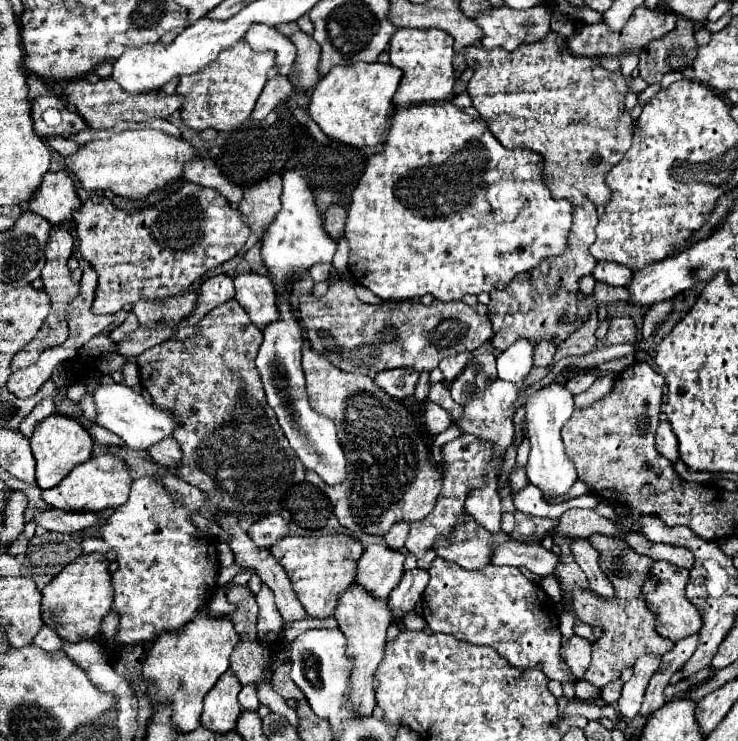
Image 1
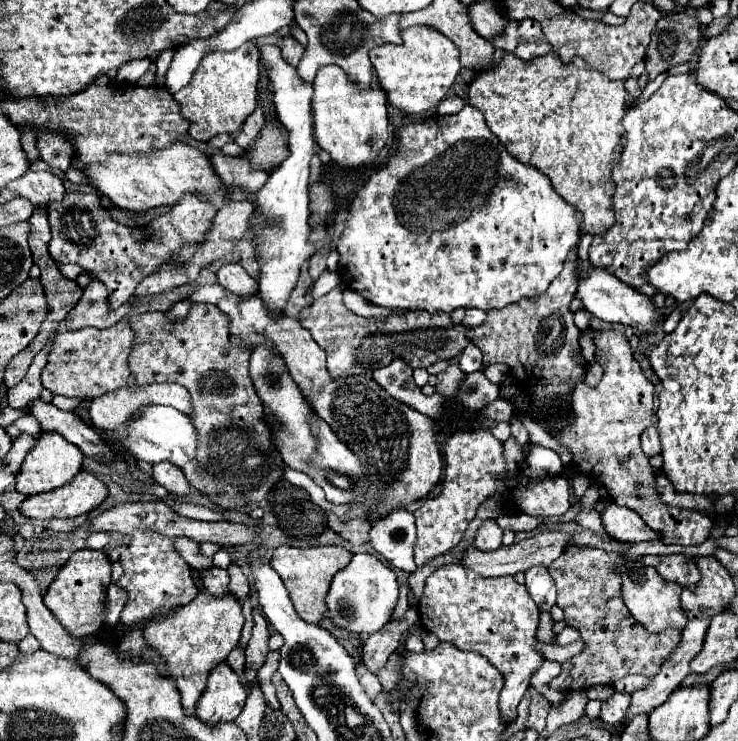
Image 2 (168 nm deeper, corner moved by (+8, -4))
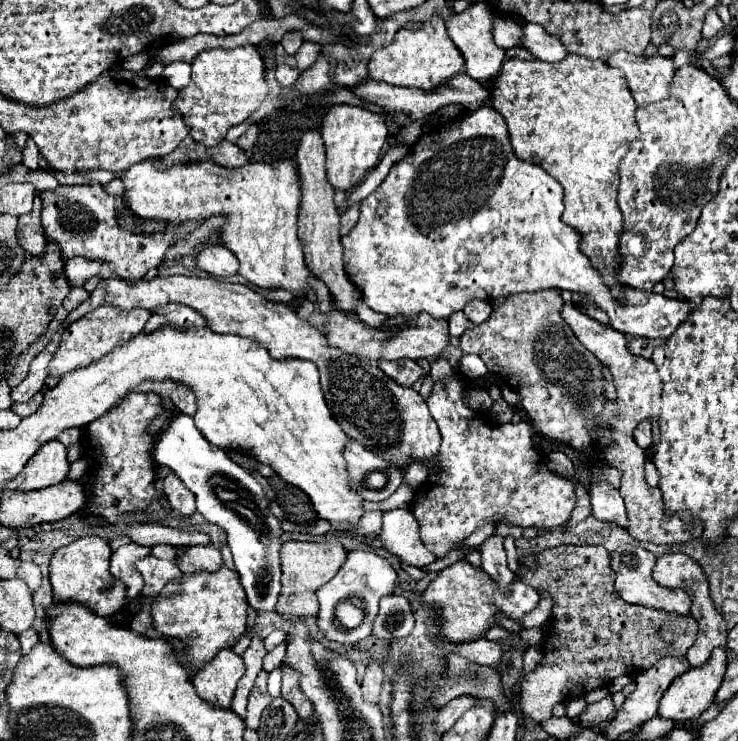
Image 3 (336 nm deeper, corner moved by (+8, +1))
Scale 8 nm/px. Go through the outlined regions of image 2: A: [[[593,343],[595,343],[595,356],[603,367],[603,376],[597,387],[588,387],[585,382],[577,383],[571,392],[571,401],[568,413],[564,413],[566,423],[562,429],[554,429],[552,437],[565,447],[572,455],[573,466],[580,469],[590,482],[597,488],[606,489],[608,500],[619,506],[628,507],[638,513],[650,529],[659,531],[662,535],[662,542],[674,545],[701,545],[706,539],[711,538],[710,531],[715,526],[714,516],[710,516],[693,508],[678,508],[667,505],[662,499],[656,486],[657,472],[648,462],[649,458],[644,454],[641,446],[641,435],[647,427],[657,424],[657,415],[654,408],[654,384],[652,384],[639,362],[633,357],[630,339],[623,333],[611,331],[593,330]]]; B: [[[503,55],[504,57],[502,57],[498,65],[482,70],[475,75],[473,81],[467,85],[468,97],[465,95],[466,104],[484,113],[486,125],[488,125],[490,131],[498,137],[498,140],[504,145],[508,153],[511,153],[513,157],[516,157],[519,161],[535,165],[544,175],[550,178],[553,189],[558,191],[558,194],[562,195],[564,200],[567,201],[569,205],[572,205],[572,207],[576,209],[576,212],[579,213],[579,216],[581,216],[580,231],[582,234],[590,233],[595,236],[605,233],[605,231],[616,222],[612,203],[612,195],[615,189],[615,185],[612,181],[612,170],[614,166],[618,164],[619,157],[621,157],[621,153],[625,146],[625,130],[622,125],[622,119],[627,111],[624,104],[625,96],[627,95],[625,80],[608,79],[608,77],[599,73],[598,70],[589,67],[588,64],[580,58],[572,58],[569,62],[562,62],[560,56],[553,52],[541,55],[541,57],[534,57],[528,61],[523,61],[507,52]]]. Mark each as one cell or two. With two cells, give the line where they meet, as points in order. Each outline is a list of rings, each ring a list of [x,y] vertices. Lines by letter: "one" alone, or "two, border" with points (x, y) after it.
A: one
B: one

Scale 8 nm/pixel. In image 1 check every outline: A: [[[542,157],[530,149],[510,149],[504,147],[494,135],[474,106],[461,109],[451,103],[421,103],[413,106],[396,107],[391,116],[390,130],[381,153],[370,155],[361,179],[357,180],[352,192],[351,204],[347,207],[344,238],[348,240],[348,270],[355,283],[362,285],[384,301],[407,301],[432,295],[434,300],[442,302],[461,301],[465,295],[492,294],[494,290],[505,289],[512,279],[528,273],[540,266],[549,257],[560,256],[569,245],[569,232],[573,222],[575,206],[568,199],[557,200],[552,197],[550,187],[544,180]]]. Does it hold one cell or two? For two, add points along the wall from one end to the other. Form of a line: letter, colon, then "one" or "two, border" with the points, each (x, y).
A: one

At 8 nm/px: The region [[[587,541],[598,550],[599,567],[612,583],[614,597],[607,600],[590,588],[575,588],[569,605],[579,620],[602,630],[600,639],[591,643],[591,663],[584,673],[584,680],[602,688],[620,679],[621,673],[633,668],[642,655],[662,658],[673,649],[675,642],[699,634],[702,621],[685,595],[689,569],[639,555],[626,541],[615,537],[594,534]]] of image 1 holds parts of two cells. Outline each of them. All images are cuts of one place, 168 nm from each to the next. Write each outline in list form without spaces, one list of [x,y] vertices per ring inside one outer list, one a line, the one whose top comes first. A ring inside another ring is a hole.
[[[594,534],[587,541],[598,550],[599,567],[612,583],[614,597],[607,600],[591,592],[590,588],[575,588],[569,605],[573,606],[574,614],[579,620],[602,630],[600,639],[591,643],[591,663],[584,673],[584,680],[602,688],[620,679],[621,673],[627,668],[633,668],[642,655],[650,654],[662,658],[673,649],[675,641],[659,636],[655,628],[655,614],[648,609],[643,599],[642,583],[647,573],[650,573],[653,559],[639,555],[629,548],[626,541],[615,537]]]
[[[653,561],[650,573],[642,583],[642,594],[648,609],[655,614],[655,628],[659,636],[670,641],[681,641],[694,634],[699,634],[702,621],[698,611],[685,595],[689,581],[689,569],[676,567],[667,561]]]

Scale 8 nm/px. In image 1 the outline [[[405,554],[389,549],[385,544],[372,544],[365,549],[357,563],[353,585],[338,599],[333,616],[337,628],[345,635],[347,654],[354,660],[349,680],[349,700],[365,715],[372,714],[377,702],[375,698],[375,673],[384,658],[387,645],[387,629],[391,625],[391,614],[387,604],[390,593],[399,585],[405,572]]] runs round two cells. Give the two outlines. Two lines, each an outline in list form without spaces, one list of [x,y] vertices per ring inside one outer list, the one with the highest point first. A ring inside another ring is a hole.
[[[372,544],[363,551],[357,563],[353,585],[387,601],[405,572],[404,561],[405,554],[400,550],[389,549],[385,544]]]
[[[351,585],[338,599],[333,613],[337,628],[345,635],[347,654],[354,660],[349,680],[349,700],[355,703],[365,715],[372,714],[377,702],[375,698],[375,673],[384,658],[387,645],[387,629],[391,625],[391,614],[387,601],[374,597],[358,585]]]

